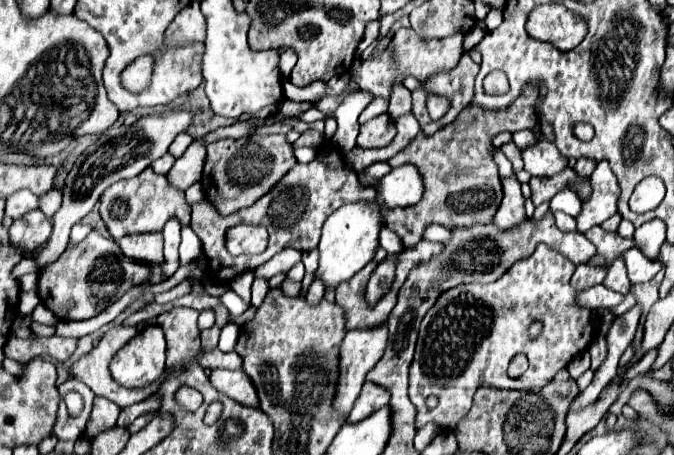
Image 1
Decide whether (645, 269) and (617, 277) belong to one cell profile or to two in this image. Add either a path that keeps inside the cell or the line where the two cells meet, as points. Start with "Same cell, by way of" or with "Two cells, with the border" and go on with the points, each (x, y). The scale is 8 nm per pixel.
Two cells, with the border (619, 258), (622, 258), (624, 260), (624, 263), (628, 268), (628, 279), (630, 279), (632, 284)

